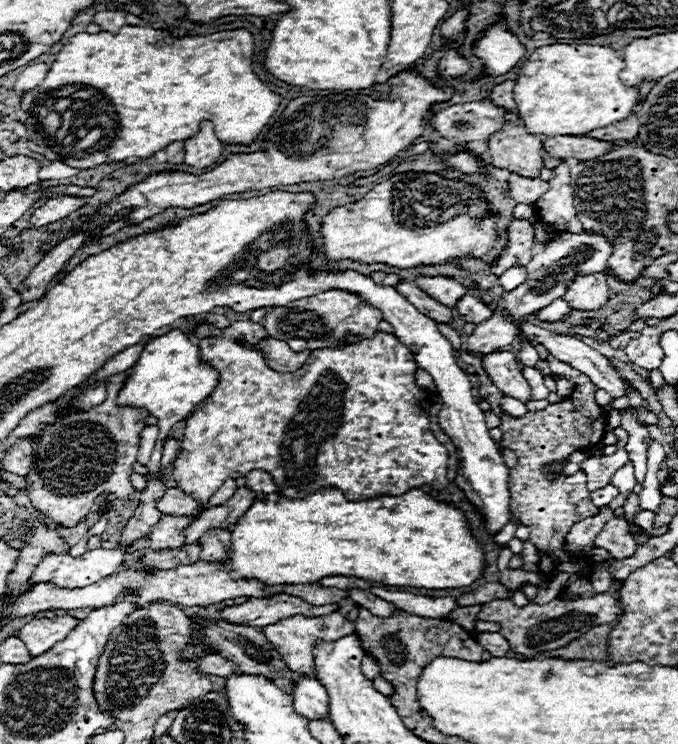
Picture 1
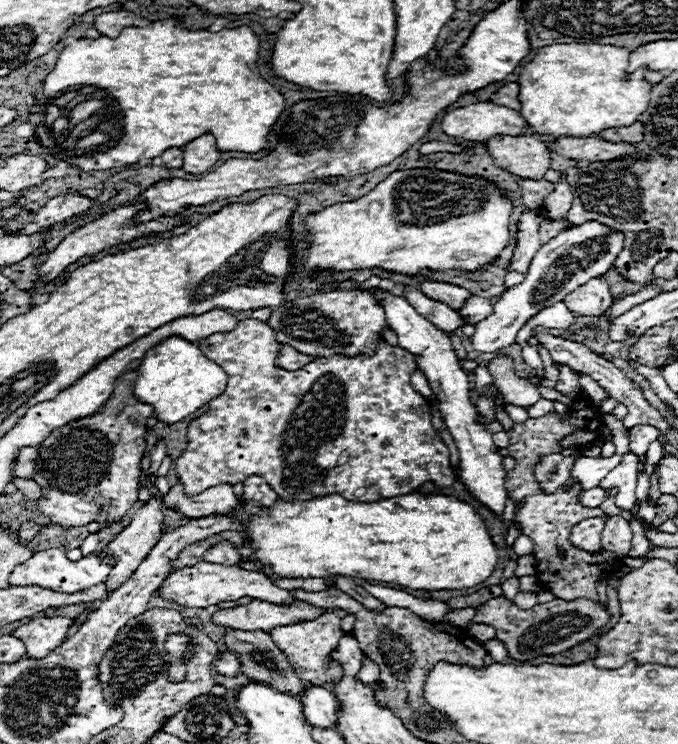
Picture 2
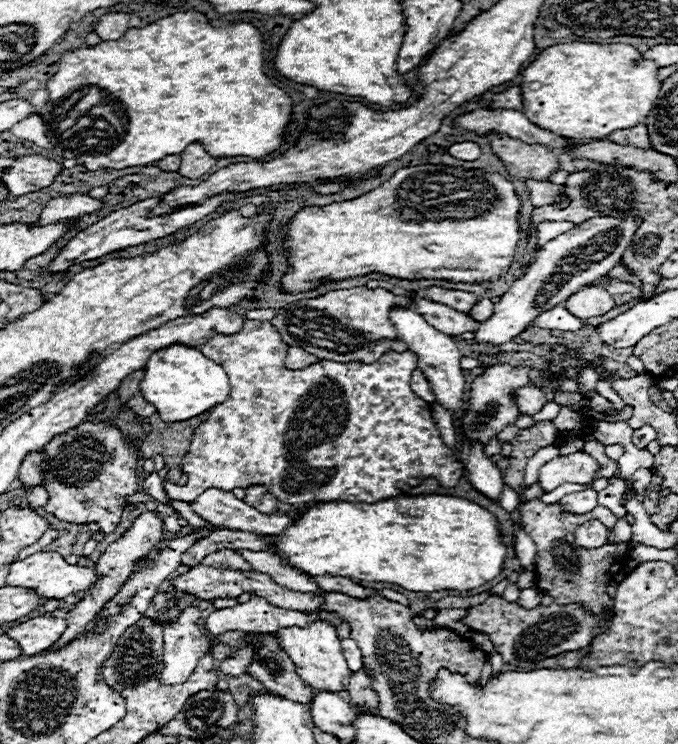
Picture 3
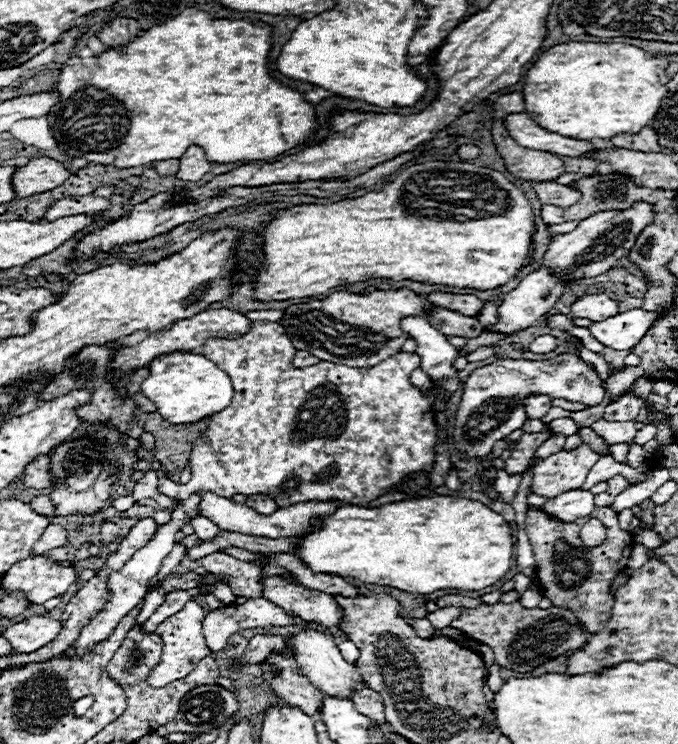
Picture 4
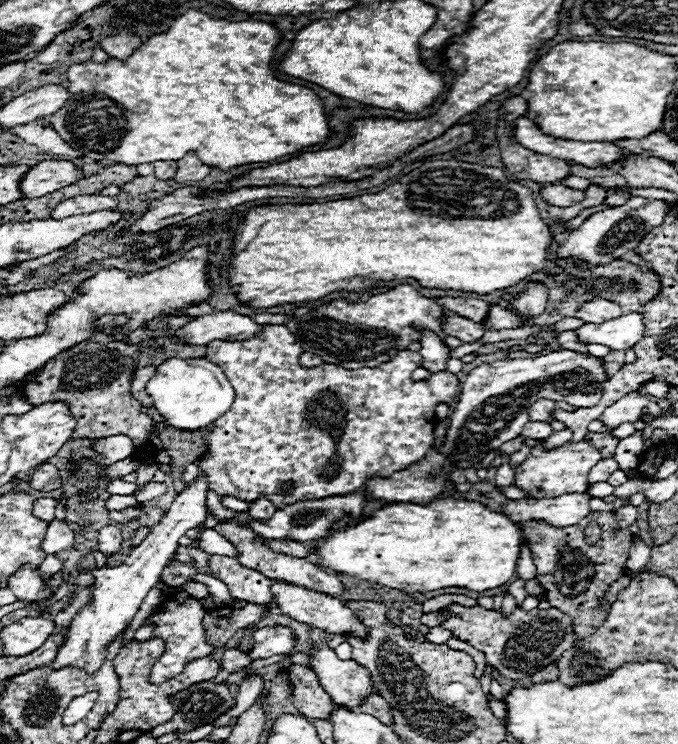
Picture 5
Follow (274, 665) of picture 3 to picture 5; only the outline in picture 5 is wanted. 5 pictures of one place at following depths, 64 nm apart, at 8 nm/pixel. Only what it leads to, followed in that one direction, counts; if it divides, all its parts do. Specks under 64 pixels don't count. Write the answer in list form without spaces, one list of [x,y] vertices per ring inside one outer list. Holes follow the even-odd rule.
[[[292,664],[290,668],[290,680],[294,684],[294,706],[300,714],[304,714],[310,720],[330,720],[328,716],[336,708],[332,704],[332,698],[324,692],[320,686],[316,674],[300,664]]]

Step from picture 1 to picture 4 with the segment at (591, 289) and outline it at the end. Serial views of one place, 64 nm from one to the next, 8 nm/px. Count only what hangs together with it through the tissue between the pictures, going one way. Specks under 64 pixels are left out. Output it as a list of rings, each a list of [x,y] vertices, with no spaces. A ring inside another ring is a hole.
[[[606,294],[582,296],[572,306],[572,316],[574,318],[588,318],[592,322],[602,322],[606,318],[612,318],[614,314],[620,314],[618,304],[614,300],[610,300]]]

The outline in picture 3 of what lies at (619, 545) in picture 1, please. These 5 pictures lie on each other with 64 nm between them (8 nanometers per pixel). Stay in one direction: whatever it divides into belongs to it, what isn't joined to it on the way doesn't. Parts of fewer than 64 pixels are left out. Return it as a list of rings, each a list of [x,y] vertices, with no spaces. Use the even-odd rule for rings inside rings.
[[[618,518],[616,528],[614,528],[614,532],[608,536],[608,540],[630,540],[630,538],[632,538],[632,526],[630,526],[624,518]]]

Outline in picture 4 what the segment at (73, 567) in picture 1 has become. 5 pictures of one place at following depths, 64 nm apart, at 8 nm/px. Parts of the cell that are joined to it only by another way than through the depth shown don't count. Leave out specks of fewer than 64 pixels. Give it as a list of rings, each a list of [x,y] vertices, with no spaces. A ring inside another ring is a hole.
[[[36,556],[12,566],[2,578],[2,588],[22,592],[32,604],[44,604],[64,594],[76,578],[72,566],[56,566],[50,556]]]

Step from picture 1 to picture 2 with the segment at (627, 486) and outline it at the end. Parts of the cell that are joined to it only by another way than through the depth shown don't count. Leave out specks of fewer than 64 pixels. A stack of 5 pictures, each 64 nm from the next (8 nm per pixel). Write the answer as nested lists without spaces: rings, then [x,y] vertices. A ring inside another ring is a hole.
[[[628,452],[624,454],[622,462],[608,473],[607,476],[600,482],[599,487],[608,489],[612,486],[618,486],[620,494],[616,498],[616,504],[624,510],[632,510],[634,508],[634,488],[636,488],[636,472],[638,472],[638,464],[644,462],[646,466],[646,456],[640,460],[636,454]]]

